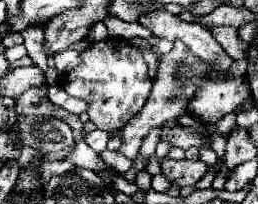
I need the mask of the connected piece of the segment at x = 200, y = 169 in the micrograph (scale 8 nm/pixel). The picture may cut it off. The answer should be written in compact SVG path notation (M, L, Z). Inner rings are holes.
M163 157L159 159L159 165L161 165L161 173L167 177L167 181L171 181L171 185L195 185L211 169L211 165L207 165L201 159L175 161L175 159Z

